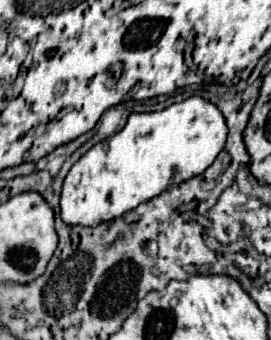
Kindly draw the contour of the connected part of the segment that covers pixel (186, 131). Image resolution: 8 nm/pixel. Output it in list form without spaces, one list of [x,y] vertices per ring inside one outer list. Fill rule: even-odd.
[[[191,96],[161,112],[131,114],[117,134],[97,142],[71,166],[61,190],[61,220],[71,226],[115,220],[171,184],[205,172],[223,150],[225,140],[227,124],[221,110],[201,96]]]

